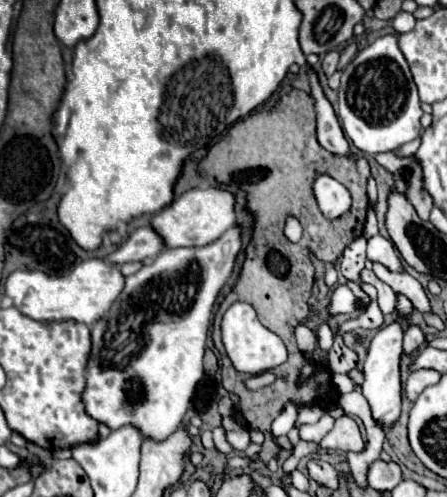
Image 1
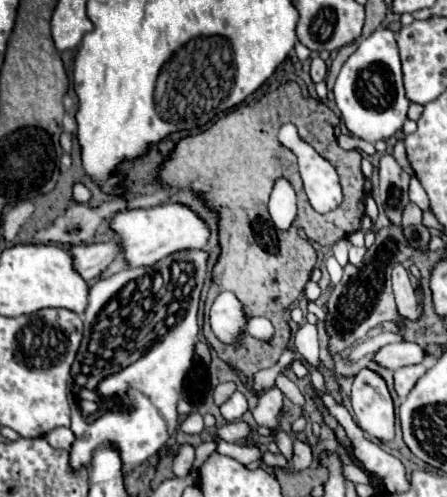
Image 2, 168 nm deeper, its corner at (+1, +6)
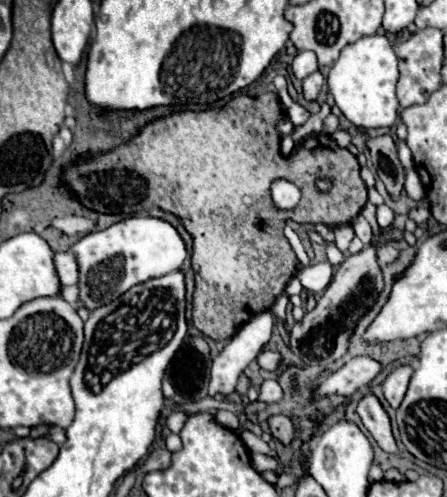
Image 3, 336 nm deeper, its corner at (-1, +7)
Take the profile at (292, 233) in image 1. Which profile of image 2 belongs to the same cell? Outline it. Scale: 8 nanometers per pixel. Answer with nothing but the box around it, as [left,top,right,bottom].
[268,179,297,231]

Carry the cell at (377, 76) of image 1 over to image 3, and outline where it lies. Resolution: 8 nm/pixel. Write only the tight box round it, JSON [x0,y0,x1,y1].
[326,34,400,128]

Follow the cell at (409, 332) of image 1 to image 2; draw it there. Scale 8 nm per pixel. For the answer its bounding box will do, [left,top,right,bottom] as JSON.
[392,265,422,321]

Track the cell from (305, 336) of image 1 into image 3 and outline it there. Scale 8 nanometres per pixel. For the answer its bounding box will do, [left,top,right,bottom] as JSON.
[268,414,294,444]

